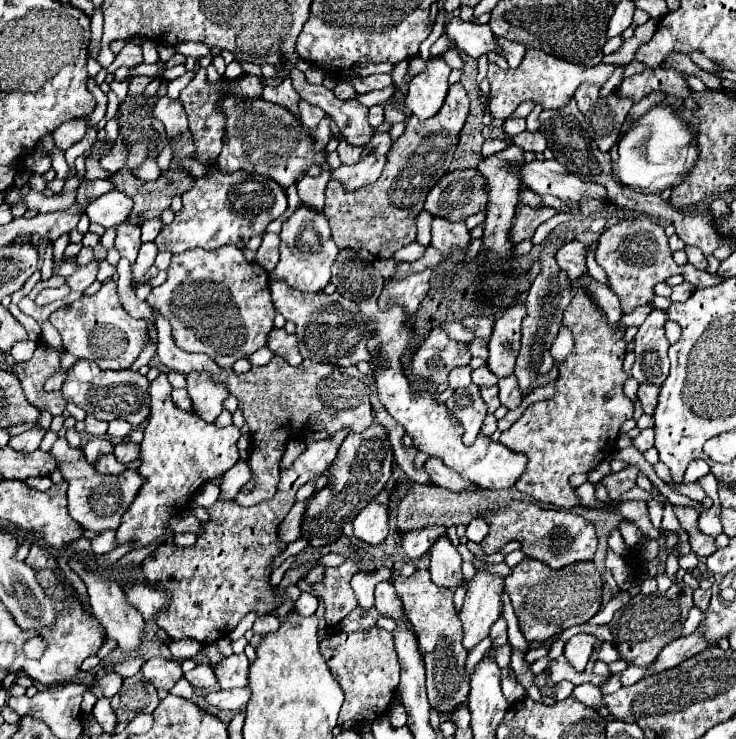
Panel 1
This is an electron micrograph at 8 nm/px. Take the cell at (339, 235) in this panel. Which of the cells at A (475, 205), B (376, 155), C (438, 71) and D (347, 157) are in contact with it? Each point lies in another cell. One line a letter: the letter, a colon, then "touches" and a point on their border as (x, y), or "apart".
A: touches (432, 187)
B: touches (369, 183)
C: touches (437, 111)
D: apart

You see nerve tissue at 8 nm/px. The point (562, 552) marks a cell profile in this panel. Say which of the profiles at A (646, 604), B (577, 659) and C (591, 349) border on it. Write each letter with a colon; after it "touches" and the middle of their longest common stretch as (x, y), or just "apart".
A: apart
B: apart
C: touches (558, 508)

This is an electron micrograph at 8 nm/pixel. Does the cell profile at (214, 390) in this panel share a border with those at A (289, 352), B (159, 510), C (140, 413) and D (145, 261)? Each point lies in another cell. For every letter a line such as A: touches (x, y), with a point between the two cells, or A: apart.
A: apart
B: touches (202, 418)
C: apart
D: apart

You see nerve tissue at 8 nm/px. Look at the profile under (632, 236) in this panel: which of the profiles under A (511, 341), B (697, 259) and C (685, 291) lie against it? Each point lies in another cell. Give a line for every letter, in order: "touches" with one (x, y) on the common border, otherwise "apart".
A: apart
B: touches (696, 267)
C: touches (691, 283)

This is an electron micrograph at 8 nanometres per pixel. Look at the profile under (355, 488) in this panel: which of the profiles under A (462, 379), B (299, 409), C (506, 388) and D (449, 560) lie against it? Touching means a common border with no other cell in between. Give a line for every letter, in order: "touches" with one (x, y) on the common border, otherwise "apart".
A: apart
B: touches (363, 429)
C: apart
D: apart

